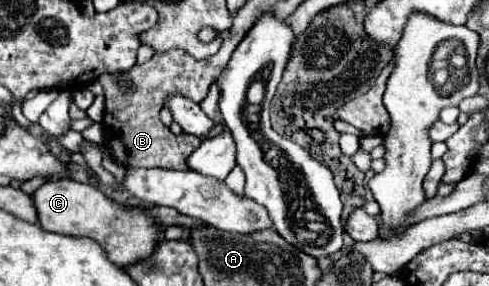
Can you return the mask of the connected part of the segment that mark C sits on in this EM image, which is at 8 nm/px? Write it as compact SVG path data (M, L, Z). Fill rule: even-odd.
M72 178L48 180L32 194L32 200L38 210L38 224L44 230L66 236L92 238L106 250L108 258L122 268L150 258L150 254L154 254L156 244L160 242L162 226L156 224L156 220L146 212L146 208L128 208L126 204L108 198L100 188L76 182Z

